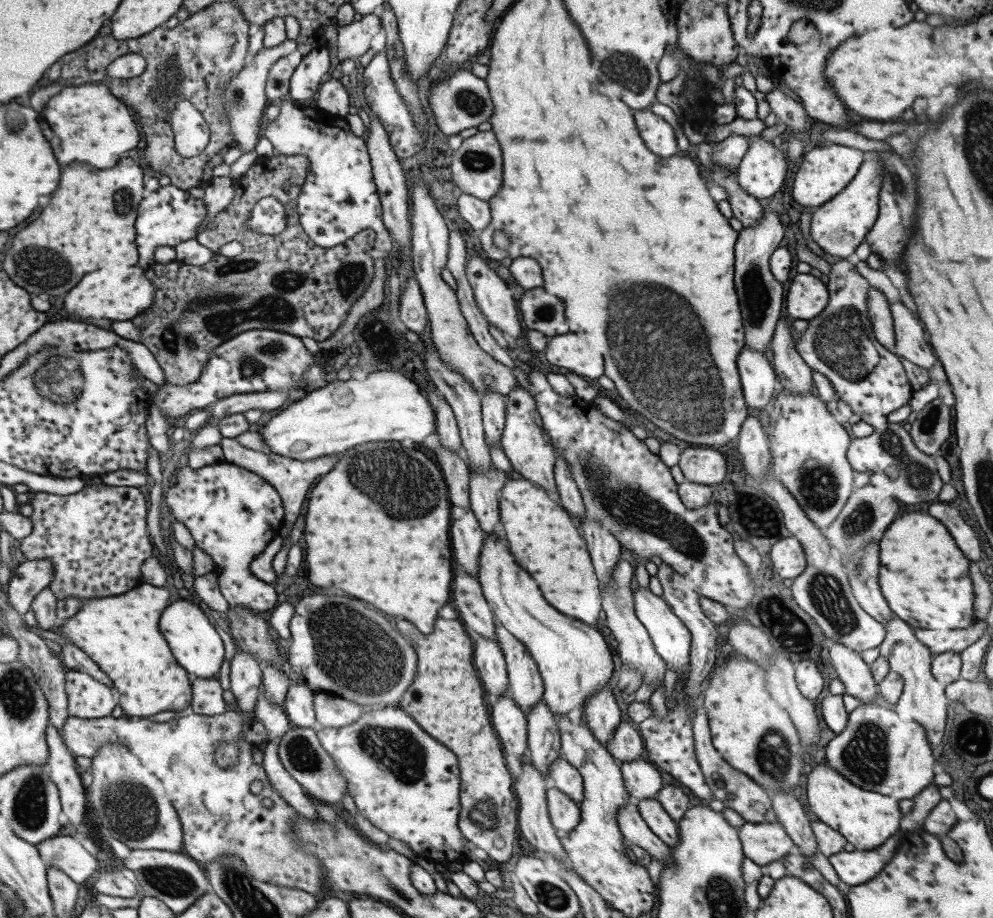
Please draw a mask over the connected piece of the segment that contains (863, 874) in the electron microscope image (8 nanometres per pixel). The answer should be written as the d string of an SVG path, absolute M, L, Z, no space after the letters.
M899 836L892 837L877 849L869 851L842 851L829 856L844 887L858 886L872 880L893 857Z

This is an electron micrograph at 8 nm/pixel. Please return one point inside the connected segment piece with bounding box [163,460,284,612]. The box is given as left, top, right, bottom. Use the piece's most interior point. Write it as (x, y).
(232, 513)

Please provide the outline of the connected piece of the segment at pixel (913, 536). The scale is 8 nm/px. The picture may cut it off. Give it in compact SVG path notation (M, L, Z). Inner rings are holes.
M910 512L896 518L888 526L880 542L879 576L879 587L891 612L912 627L928 630L956 630L970 626L976 620L974 590L968 574L968 560L964 558L954 538L948 534L948 530L942 526L942 522L938 522L928 514Z

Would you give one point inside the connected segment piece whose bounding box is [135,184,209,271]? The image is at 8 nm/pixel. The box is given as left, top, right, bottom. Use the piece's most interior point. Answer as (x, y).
(168, 216)

